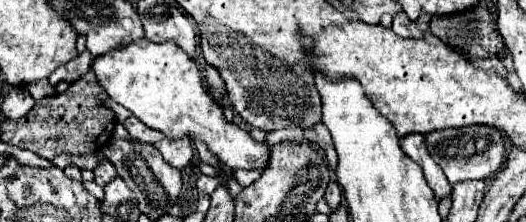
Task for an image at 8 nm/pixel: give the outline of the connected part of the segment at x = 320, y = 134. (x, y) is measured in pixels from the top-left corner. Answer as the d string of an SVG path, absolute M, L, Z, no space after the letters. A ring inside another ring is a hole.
M320 123L320 125L316 125L312 129L305 129L304 139L308 142L318 143L324 149L324 153L326 153L326 159L328 159L330 169L336 171L336 167L338 167L338 155L336 155L336 149L334 149L330 131Z

